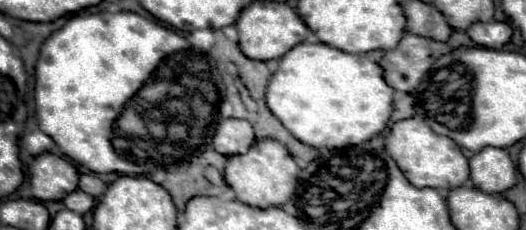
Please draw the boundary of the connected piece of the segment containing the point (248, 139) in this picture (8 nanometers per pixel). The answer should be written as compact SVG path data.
M221 119L217 125L217 133L213 137L213 147L221 155L237 155L247 153L247 149L255 143L253 127L245 119Z

